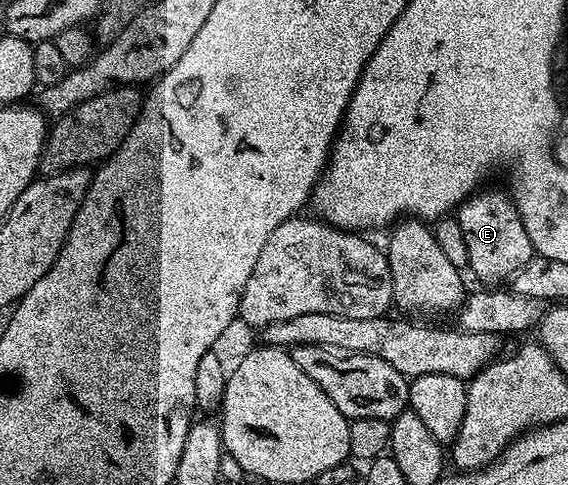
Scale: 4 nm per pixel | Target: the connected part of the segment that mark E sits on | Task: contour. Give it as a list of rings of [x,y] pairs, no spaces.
[[[484,187],[467,197],[466,201],[457,209],[457,219],[461,230],[465,234],[465,246],[469,249],[469,268],[475,271],[479,280],[484,280],[484,285],[499,286],[502,282],[510,281],[525,262],[529,262],[532,256],[536,255],[533,242],[529,242],[529,234],[525,234],[525,226],[521,214],[515,208],[515,202],[506,191],[498,192],[495,188]]]

